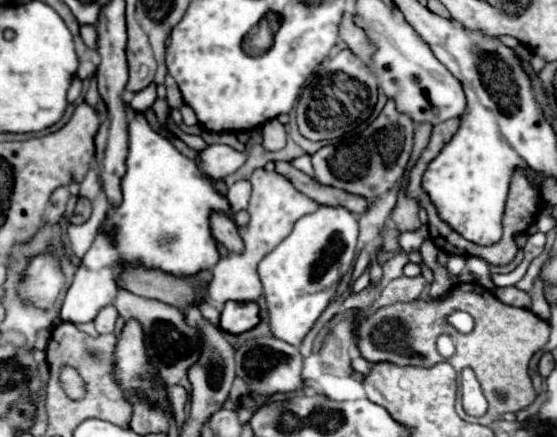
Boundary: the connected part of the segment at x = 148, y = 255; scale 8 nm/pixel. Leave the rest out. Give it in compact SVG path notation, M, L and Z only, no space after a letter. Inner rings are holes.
M137 113L129 125L129 155L121 193L121 203L109 211L91 249L81 259L61 307L63 321L87 323L101 307L111 305L121 289L117 279L125 265L191 277L221 259L209 217L217 211L231 215L227 197L215 189L215 181L195 161L183 157L167 137L155 133L143 113Z

